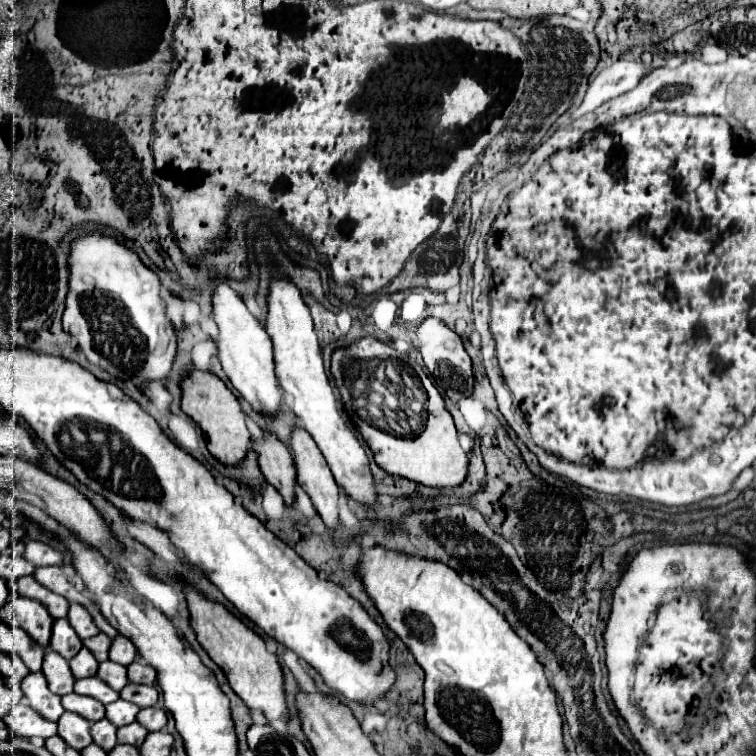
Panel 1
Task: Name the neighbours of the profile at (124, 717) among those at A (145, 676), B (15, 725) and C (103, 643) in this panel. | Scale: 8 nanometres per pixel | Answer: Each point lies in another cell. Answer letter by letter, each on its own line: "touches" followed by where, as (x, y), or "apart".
A: apart
B: apart
C: apart

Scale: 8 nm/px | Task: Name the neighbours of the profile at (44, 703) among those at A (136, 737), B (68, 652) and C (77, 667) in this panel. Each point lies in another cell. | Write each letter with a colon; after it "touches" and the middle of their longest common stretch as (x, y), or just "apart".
A: apart
B: apart
C: apart

